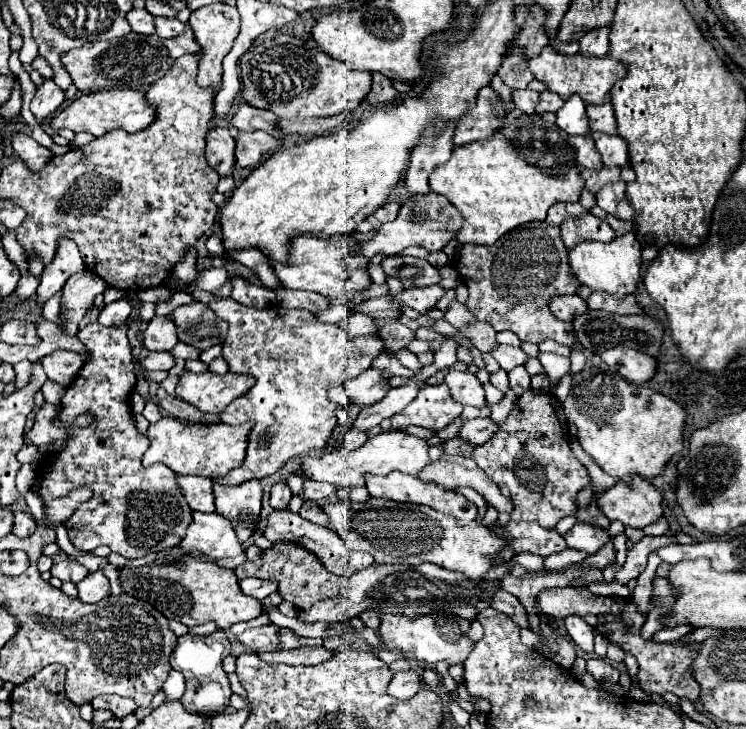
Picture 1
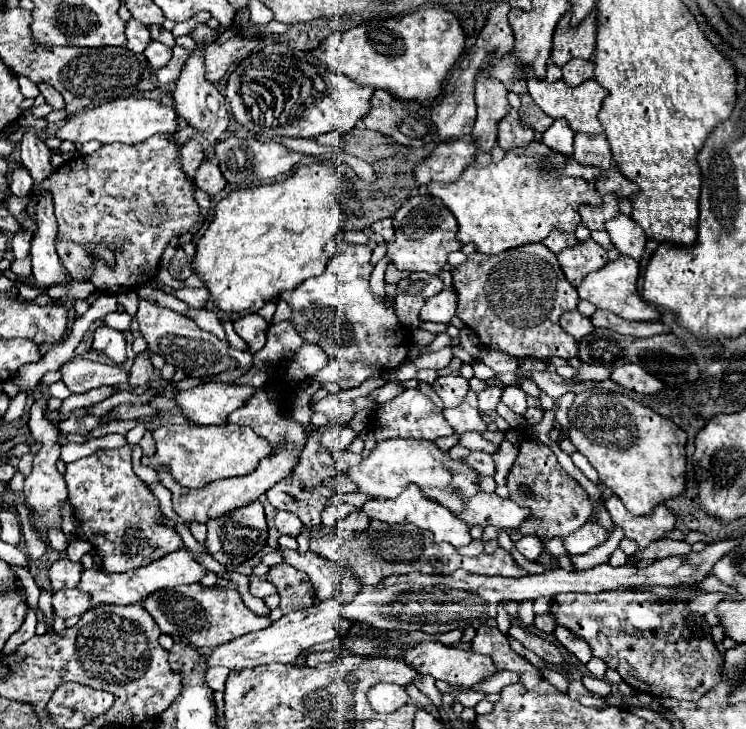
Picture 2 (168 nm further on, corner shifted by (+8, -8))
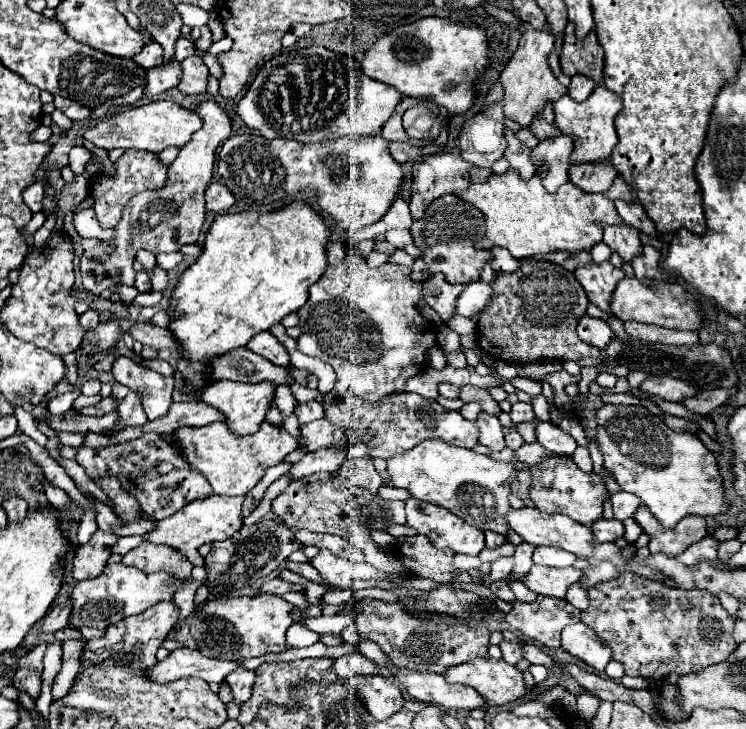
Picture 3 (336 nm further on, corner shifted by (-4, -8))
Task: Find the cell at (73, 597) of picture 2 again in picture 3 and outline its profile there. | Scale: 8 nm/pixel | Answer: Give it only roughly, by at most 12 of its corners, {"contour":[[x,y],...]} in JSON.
{"contour":[[72,602],[56,604],[40,626],[44,632],[68,628]]}

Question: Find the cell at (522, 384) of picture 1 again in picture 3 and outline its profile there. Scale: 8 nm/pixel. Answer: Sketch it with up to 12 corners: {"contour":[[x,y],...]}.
{"contour":[[520,402],[512,404],[512,424],[532,422],[532,404]]}

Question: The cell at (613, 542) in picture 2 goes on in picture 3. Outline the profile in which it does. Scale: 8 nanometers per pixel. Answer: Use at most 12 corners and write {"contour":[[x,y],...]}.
{"contour":[[632,518],[624,520],[626,542],[636,542],[642,534],[642,528],[632,522]]}

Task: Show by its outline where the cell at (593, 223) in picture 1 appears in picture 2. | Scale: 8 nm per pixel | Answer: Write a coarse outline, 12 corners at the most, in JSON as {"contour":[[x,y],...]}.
{"contour":[[592,238],[558,254],[576,288],[590,272],[608,264],[608,254]]}

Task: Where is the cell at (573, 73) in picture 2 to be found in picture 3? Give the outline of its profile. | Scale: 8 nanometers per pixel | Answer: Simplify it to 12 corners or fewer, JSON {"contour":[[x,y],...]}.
{"contour":[[582,74],[572,76],[568,94],[582,102],[598,84]]}

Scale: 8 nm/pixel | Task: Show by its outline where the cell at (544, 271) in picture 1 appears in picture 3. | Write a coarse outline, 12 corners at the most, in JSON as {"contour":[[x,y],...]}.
{"contour":[[546,260],[496,272],[480,348],[518,364],[600,364],[588,296]]}

